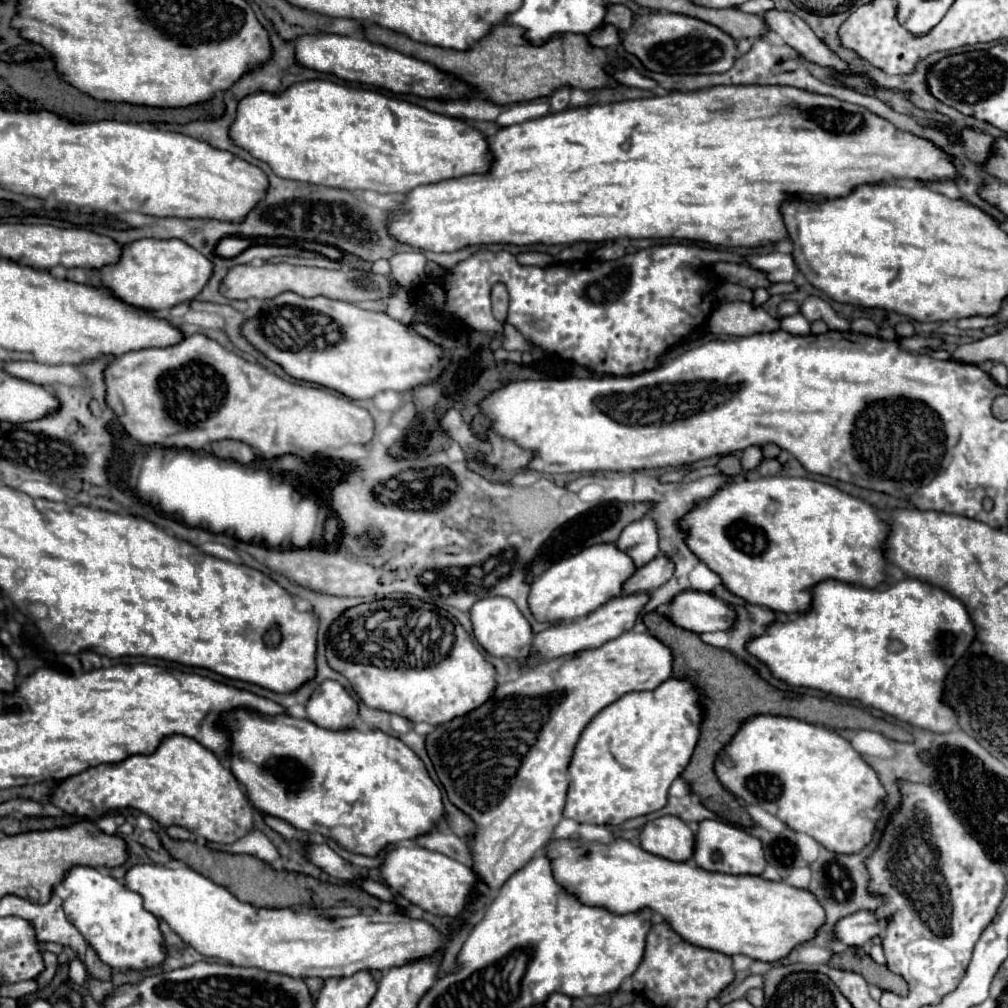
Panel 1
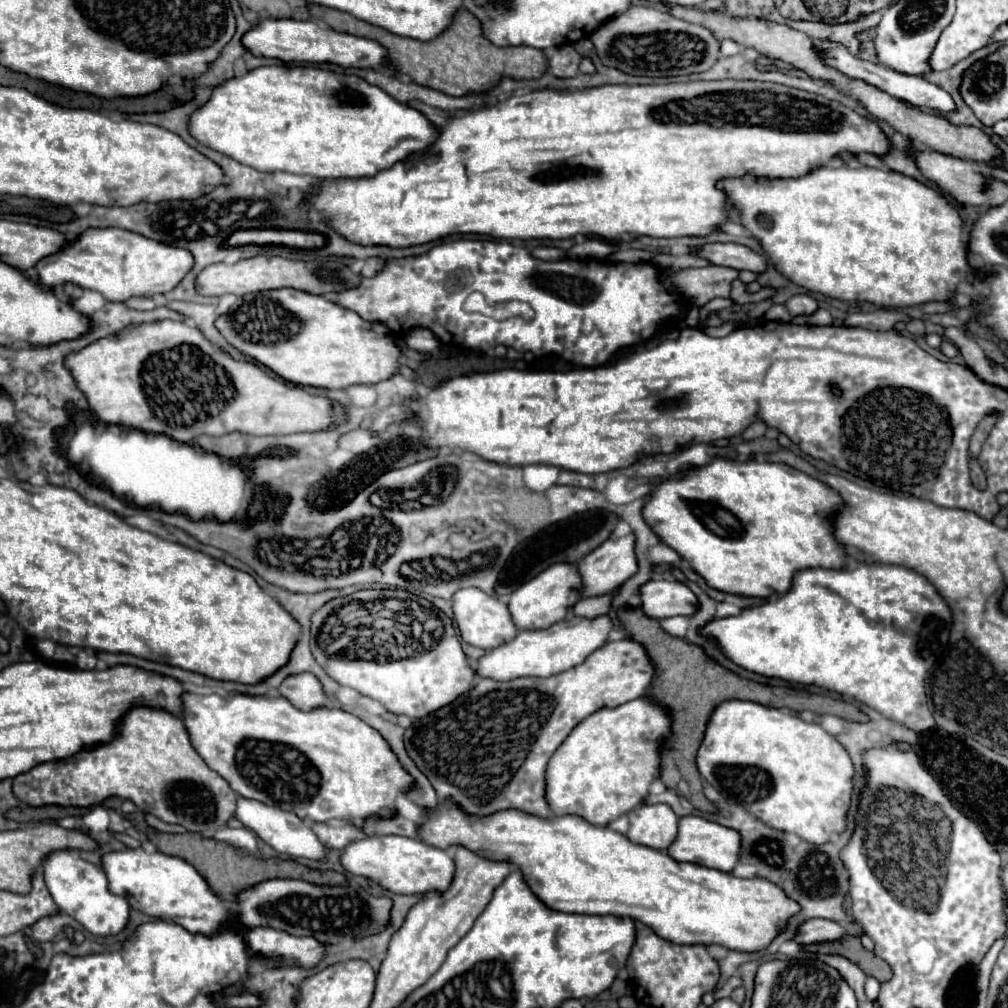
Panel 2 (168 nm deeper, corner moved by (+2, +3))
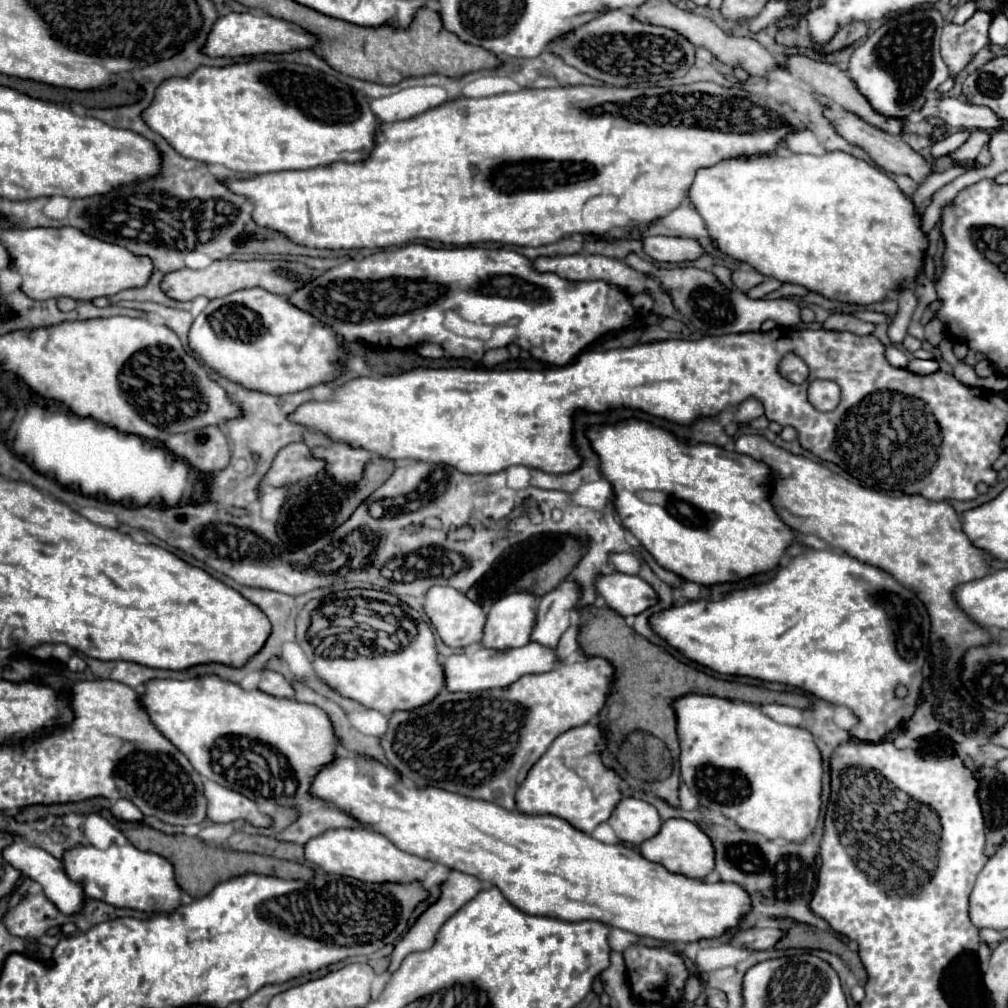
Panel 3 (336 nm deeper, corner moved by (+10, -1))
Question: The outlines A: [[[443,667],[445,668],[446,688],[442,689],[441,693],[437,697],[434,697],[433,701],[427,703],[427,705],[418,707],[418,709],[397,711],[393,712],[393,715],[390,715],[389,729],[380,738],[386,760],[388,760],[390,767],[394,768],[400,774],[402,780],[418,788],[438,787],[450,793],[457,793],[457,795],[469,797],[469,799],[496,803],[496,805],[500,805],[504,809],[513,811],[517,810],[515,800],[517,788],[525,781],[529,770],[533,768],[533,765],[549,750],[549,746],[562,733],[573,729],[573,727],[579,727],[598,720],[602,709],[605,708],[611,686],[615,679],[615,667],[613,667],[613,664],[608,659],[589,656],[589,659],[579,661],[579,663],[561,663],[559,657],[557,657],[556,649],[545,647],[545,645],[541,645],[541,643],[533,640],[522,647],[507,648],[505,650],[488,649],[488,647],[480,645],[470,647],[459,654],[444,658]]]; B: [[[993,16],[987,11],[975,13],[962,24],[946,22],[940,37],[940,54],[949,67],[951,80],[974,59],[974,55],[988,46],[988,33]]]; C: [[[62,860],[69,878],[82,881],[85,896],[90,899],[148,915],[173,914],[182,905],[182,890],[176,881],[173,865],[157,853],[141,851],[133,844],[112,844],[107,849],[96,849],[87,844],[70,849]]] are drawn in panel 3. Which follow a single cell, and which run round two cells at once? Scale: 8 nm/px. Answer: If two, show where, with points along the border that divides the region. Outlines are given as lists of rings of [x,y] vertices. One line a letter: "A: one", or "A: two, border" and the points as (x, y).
A: two, border (560, 662), (548, 672), (523, 675), (507, 687), (472, 692), (445, 688)
B: one
C: one

